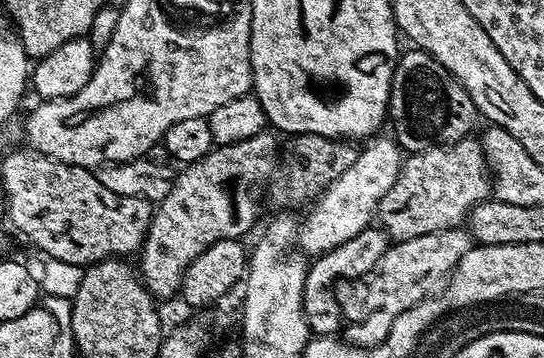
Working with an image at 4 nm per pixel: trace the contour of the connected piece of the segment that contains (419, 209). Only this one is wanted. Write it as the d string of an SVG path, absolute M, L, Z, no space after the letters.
M475 138L460 139L447 147L432 147L428 151L409 154L401 162L400 172L390 185L382 201L376 206L375 222L387 233L389 240L401 243L410 237L426 237L426 233L450 231L461 226L468 212L484 202L490 195L490 172L480 153L480 144Z

